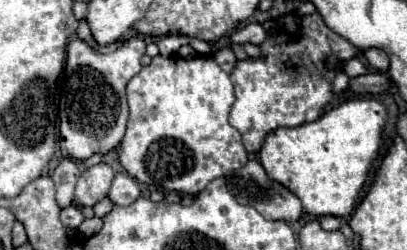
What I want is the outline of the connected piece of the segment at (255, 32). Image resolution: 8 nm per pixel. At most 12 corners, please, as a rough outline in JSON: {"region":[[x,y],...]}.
{"region":[[258,22],[238,28],[234,44],[262,44],[268,34]]}

